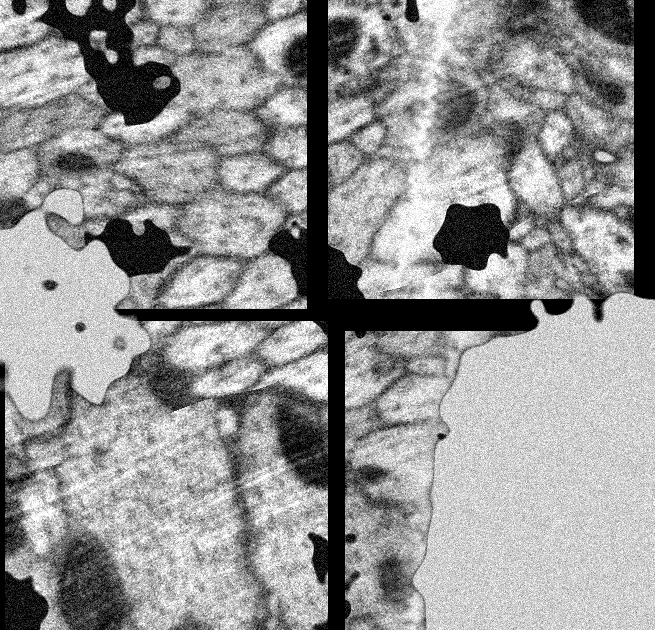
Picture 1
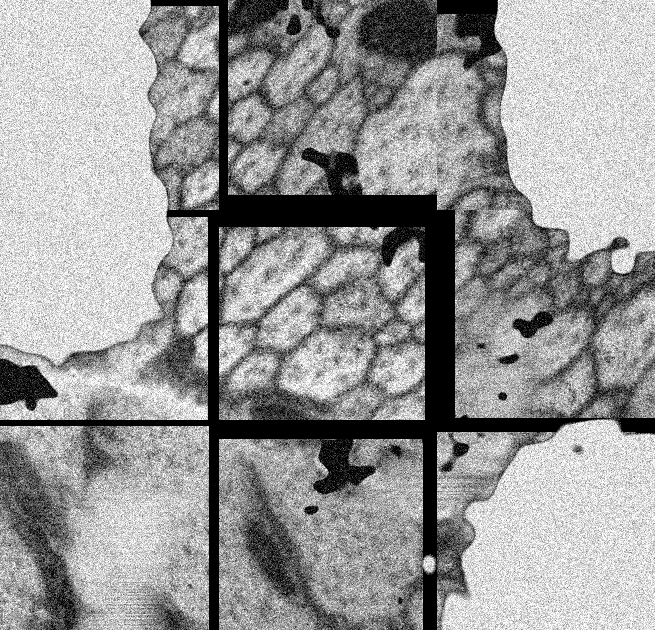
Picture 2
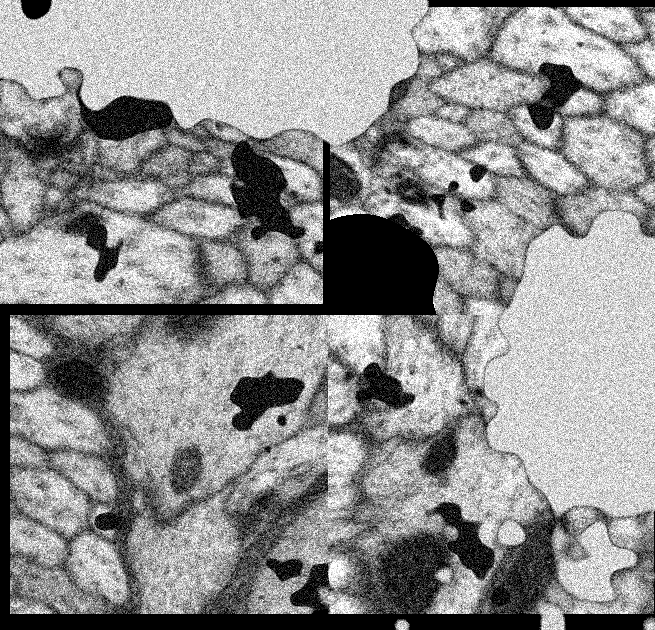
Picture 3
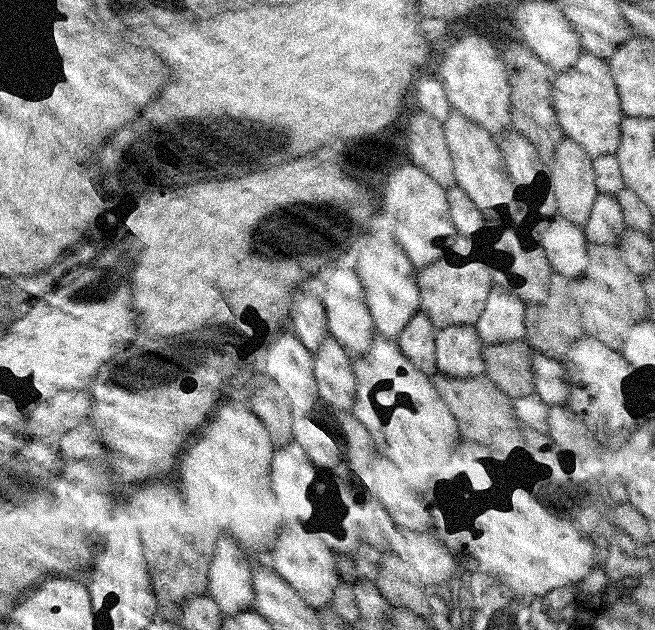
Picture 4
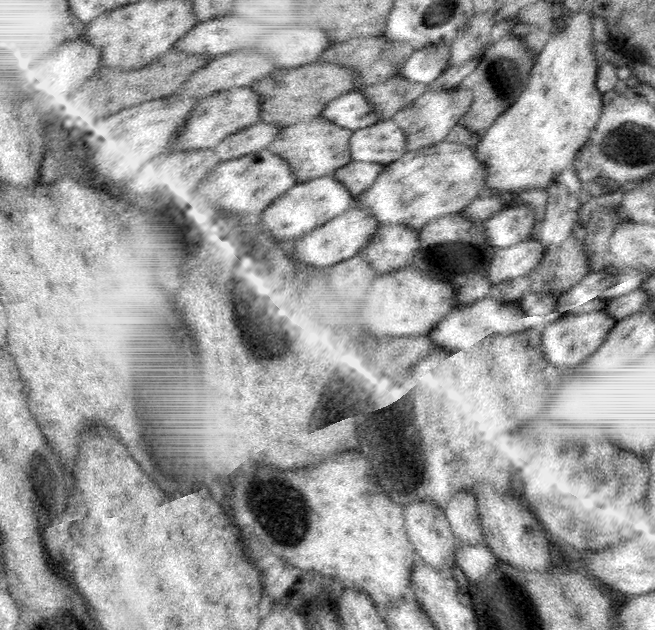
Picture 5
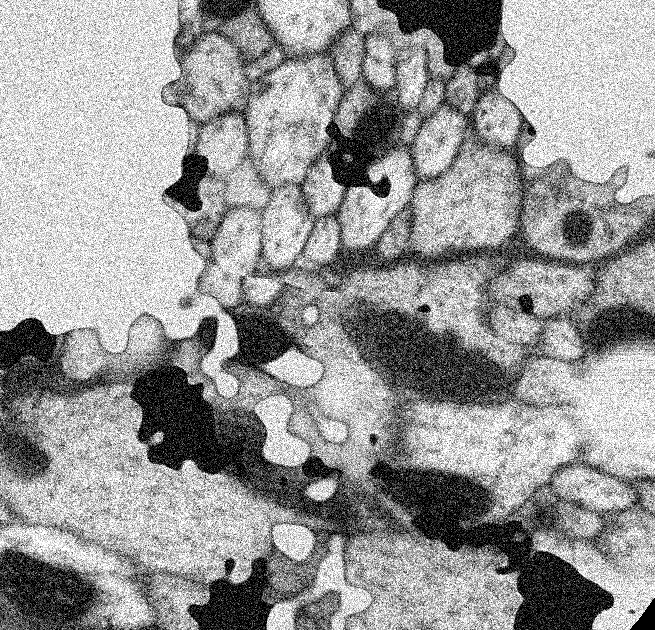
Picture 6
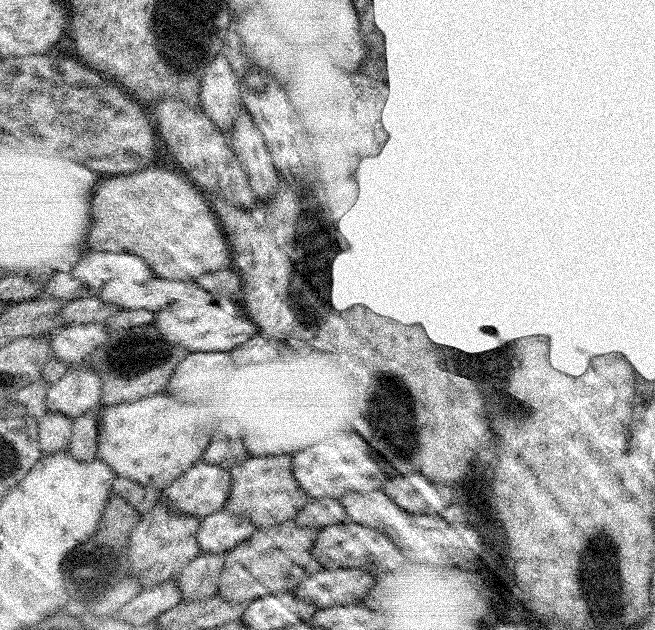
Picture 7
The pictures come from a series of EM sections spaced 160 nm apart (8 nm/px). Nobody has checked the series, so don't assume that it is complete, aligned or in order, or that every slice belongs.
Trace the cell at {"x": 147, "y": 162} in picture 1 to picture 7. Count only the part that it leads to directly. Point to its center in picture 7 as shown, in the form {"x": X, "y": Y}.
{"x": 268, "y": 561}

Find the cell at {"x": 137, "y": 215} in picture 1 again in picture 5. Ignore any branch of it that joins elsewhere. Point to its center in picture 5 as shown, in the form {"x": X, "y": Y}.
{"x": 256, "y": 138}

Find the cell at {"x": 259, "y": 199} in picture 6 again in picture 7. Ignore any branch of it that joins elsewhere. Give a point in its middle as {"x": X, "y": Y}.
{"x": 225, "y": 448}

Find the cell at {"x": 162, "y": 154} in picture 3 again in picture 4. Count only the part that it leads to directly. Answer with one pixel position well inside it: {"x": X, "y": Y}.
{"x": 401, "y": 585}

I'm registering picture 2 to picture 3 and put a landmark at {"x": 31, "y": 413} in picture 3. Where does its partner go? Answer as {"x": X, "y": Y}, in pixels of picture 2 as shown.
{"x": 166, "y": 282}

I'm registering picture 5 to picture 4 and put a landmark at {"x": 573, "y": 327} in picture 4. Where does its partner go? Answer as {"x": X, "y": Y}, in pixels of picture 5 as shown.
{"x": 355, "y": 56}

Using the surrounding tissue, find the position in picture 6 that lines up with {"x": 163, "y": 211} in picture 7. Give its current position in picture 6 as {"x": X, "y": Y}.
{"x": 478, "y": 194}

